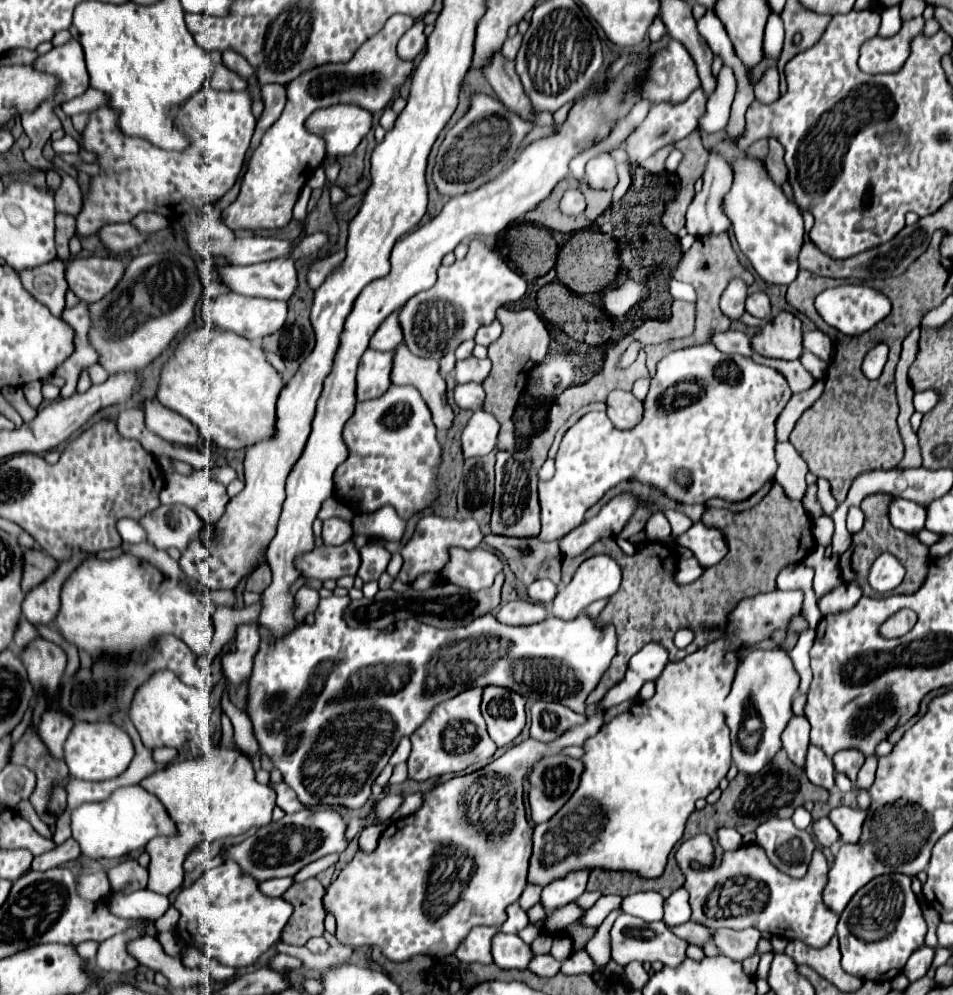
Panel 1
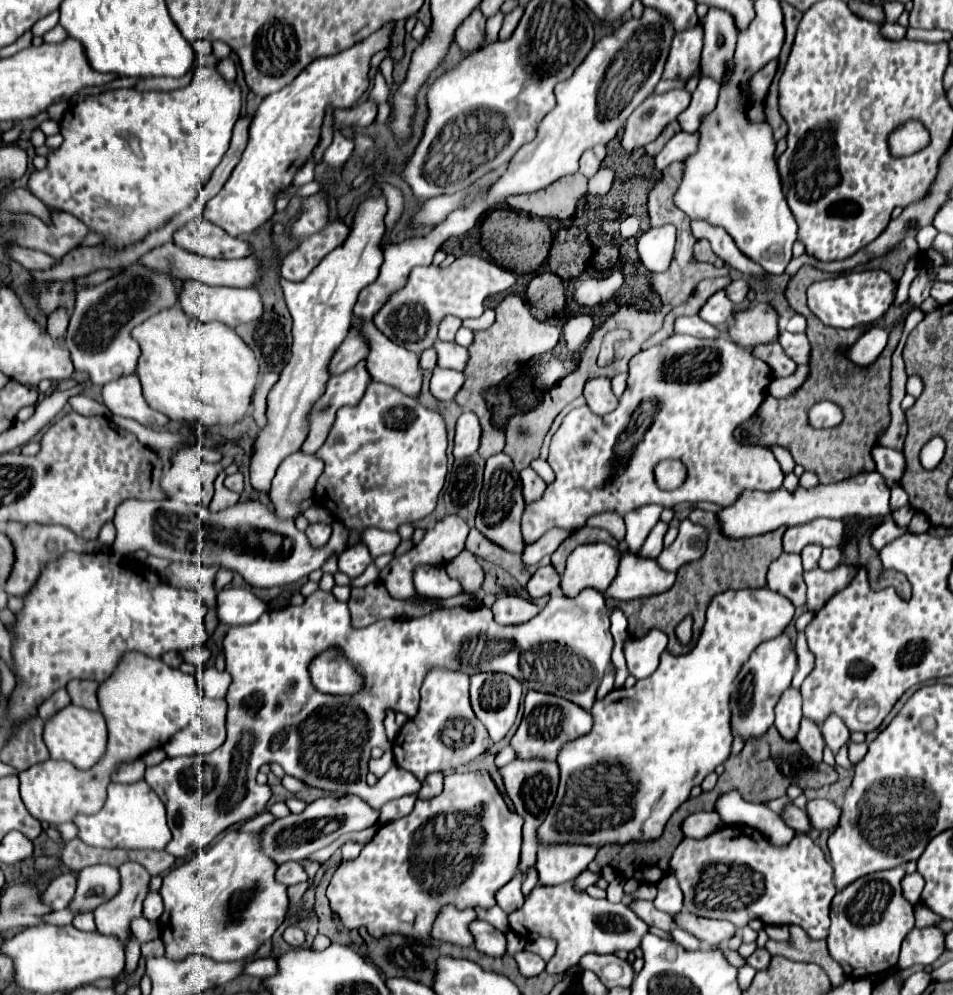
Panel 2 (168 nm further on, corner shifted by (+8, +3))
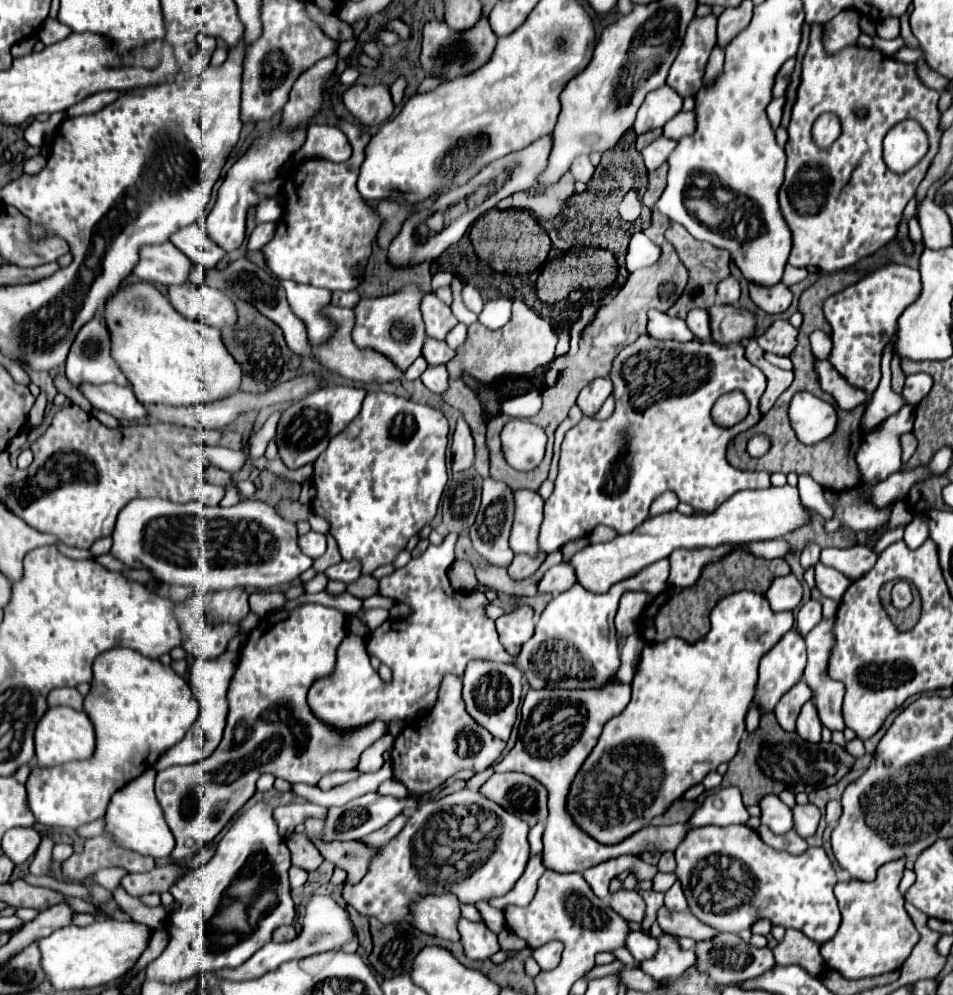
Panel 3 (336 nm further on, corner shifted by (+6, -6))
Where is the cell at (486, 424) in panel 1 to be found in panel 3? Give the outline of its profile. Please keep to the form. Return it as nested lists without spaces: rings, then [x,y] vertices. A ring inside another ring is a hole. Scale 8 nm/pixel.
[[[460,417],[456,423],[456,431],[452,437],[452,471],[466,471],[472,467],[474,461],[474,439],[470,433],[470,427]]]

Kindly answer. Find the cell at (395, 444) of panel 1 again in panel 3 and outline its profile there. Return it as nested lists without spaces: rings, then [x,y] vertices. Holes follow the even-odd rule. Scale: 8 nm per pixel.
[[[384,391],[366,393],[356,419],[338,433],[314,461],[312,483],[318,495],[312,501],[312,511],[330,523],[330,533],[336,539],[344,561],[360,561],[362,573],[368,575],[380,565],[392,563],[406,547],[408,539],[434,519],[448,481],[446,445],[448,421],[442,411]]]

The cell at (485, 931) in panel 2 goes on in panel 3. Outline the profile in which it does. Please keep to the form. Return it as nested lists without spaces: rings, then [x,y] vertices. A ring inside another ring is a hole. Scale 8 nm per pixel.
[[[462,917],[458,921],[458,931],[468,959],[488,959],[492,953],[500,951],[496,933],[492,933],[484,923],[474,923]]]

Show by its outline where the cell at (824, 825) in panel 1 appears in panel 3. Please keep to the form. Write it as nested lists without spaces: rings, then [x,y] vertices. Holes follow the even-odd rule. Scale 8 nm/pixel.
[[[764,795],[758,803],[762,815],[762,823],[770,827],[772,833],[786,833],[794,827],[794,821],[792,821],[792,811],[786,803],[780,801],[780,797],[776,795]]]

